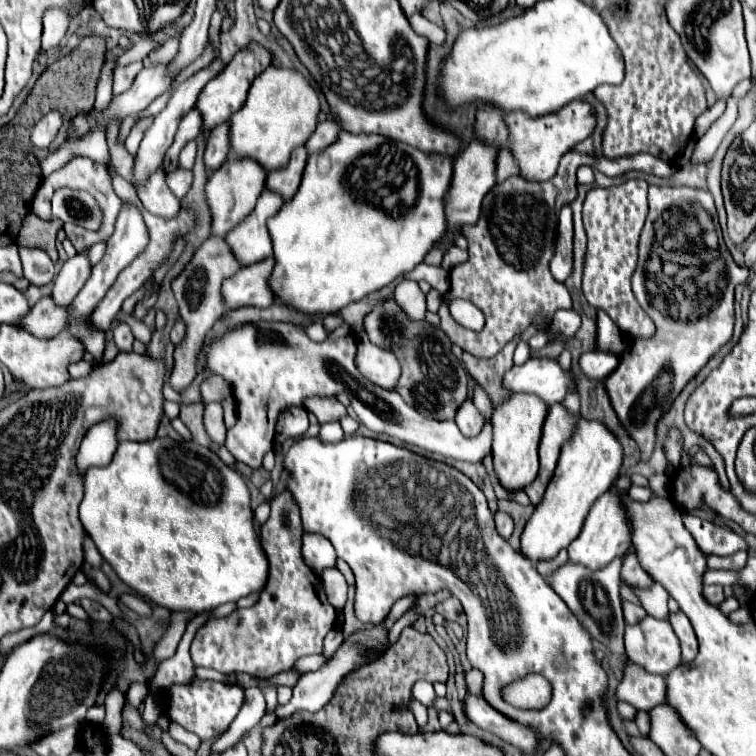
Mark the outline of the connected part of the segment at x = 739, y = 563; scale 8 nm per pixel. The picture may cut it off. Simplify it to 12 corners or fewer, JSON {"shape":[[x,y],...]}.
{"shape":[[745,551],[733,557],[707,557],[709,569],[743,569]]}

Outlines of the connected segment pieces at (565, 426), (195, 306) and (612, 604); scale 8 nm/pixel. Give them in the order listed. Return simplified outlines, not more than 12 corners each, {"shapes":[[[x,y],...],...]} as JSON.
{"shapes":[[[553,405],[539,445],[539,475],[523,491],[539,505],[577,417]],[[223,237],[207,239],[173,281],[187,337],[169,385],[195,379],[195,357],[225,313],[221,285],[243,265]],[[565,563],[549,587],[593,639],[625,655],[619,571]]]}

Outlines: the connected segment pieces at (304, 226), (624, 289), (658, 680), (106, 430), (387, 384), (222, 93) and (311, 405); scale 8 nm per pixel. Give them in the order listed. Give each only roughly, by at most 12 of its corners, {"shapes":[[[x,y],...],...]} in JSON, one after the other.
{"shapes":[[[343,131],[269,219],[277,301],[327,315],[445,235],[453,161]],[[593,187],[583,295],[629,339],[655,331],[631,291],[648,187]],[[633,661],[615,692],[641,711],[665,701],[665,679]],[[117,423],[87,431],[75,461],[79,475],[103,467],[119,445]],[[357,343],[361,375],[389,391],[401,375],[397,357],[373,345]],[[249,43],[205,85],[197,109],[205,129],[229,121],[271,65],[271,53]],[[335,397],[305,399],[303,407],[319,423],[347,415]]]}

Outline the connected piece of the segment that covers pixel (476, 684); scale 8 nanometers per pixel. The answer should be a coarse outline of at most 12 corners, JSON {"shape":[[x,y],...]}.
{"shape":[[481,671],[465,673],[465,685],[471,695],[481,695]]}

